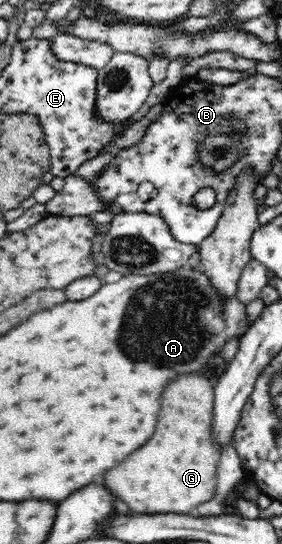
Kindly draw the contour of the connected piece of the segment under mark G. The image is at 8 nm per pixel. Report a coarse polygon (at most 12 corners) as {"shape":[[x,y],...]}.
{"shape":[[214,387],[163,394],[153,438],[103,481],[133,514],[215,496]]}

